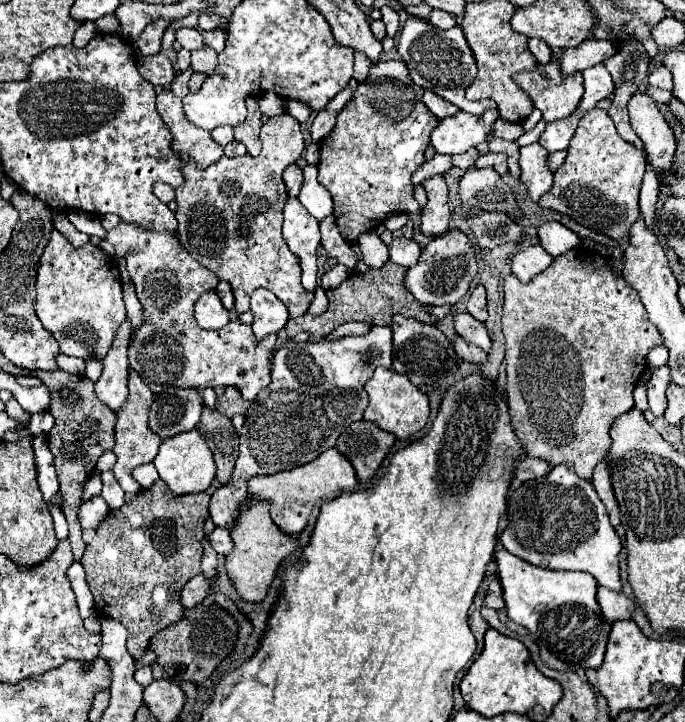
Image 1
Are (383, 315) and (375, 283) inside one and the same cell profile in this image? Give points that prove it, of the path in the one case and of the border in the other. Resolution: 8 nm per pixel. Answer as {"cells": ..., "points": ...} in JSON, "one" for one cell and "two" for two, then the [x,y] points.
{"cells":"one","points":[[381,301]]}

